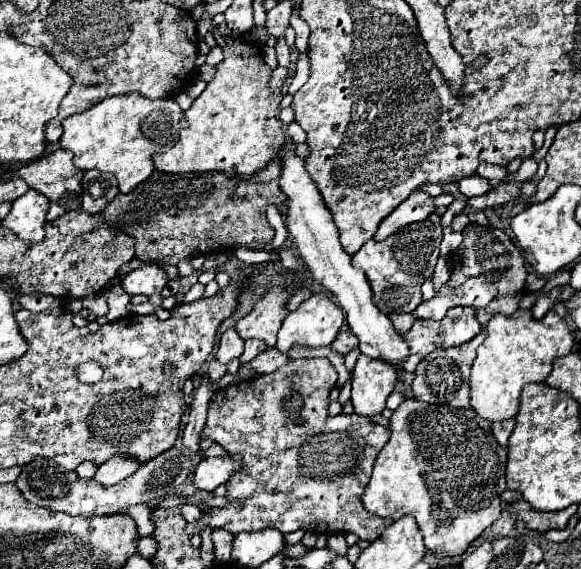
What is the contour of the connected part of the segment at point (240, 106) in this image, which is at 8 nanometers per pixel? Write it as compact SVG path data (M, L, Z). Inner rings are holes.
M227 38L223 54L225 60L217 64L215 78L185 112L189 128L183 130L179 142L169 152L153 156L159 172L225 172L231 178L247 180L279 154L279 150L275 150L275 142L285 138L285 128L277 120L283 94L273 94L269 88L273 70L263 62L259 46L251 40Z

